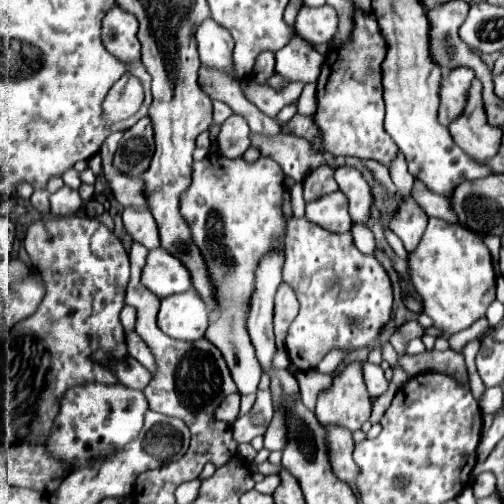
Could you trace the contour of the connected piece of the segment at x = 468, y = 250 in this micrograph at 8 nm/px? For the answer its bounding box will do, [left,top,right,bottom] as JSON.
[408,218,496,338]

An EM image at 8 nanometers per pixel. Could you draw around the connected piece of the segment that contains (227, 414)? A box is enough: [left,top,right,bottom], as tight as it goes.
[214,394,240,424]

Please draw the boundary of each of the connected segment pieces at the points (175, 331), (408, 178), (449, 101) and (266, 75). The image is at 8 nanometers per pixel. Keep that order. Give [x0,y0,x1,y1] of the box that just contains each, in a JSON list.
[[158,290,208,340],[388,154,414,198],[438,66,474,126],[254,52,275,85]]

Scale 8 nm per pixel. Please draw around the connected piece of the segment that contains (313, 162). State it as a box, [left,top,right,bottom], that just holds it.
[250,134,324,182]

